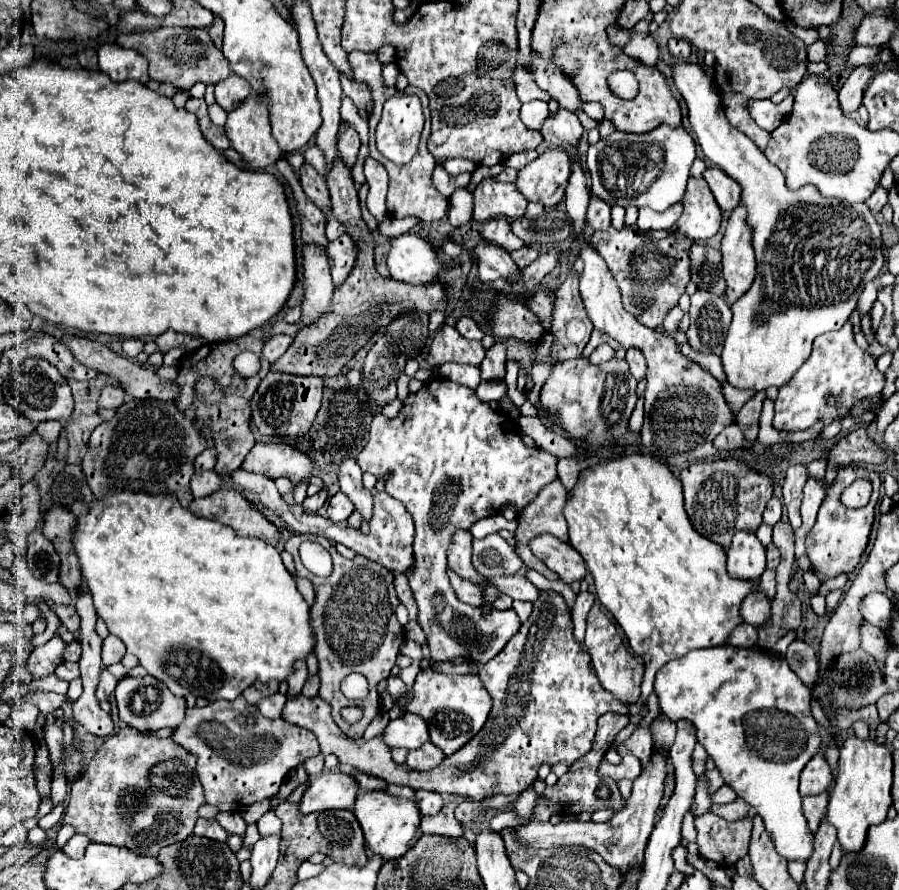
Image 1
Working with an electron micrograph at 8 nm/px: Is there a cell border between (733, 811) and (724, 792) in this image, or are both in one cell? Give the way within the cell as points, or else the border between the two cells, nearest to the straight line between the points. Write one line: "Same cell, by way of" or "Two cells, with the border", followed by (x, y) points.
Two cells, with the border (710, 806), (732, 803), (733, 801), (736, 801), (738, 798)

